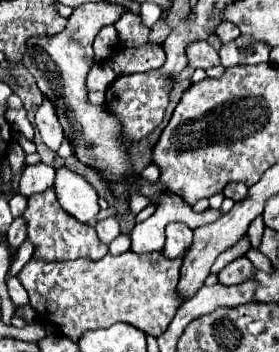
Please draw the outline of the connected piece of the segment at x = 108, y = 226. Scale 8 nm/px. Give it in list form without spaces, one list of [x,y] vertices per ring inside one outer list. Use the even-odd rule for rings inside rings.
[[[107,218],[107,220],[97,222],[97,224],[95,224],[95,230],[97,230],[97,236],[99,236],[105,244],[111,244],[111,240],[121,234],[117,218]]]

